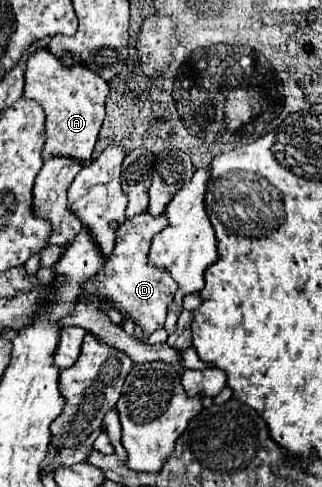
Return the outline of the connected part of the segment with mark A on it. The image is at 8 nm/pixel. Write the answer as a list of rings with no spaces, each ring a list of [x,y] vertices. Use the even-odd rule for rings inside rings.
[[[37,49],[27,59],[23,95],[41,103],[47,115],[47,141],[43,149],[43,159],[51,155],[65,155],[81,159],[83,163],[91,159],[97,133],[105,117],[105,99],[109,95],[109,83],[105,79],[99,79],[99,75],[89,71],[89,67],[81,65],[83,63],[65,65],[63,59],[53,55],[49,49]]]

